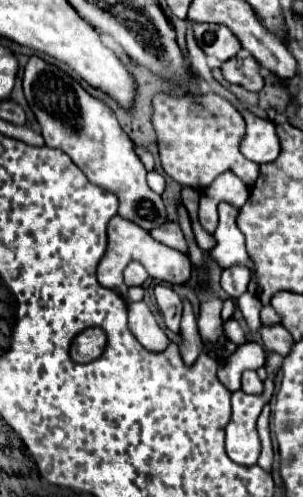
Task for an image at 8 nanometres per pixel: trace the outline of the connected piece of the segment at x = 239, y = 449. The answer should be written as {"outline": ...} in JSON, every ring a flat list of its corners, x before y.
{"outline":[[271,352,269,354,269,360,267,357,266,371,267,378,264,382,264,390,260,395,248,395,244,391,236,391,232,393,232,419,230,423,226,425,226,455,234,461,234,463,240,463,240,465,254,465,256,459,258,459,258,453,260,453,260,439,258,439,258,433,256,433,256,419,262,411,262,407,270,401,275,386,276,372,281,368,284,357,278,355,278,353]]}

